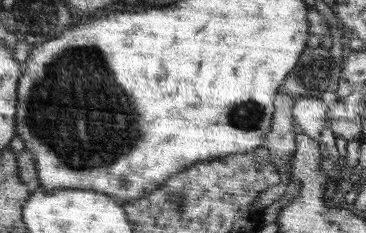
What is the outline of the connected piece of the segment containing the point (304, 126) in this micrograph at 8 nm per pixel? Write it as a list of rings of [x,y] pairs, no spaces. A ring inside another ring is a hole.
[[[300,96],[295,97],[292,106],[292,117],[297,131],[304,132],[310,137],[321,137],[321,131],[326,127],[329,107],[319,98]]]

